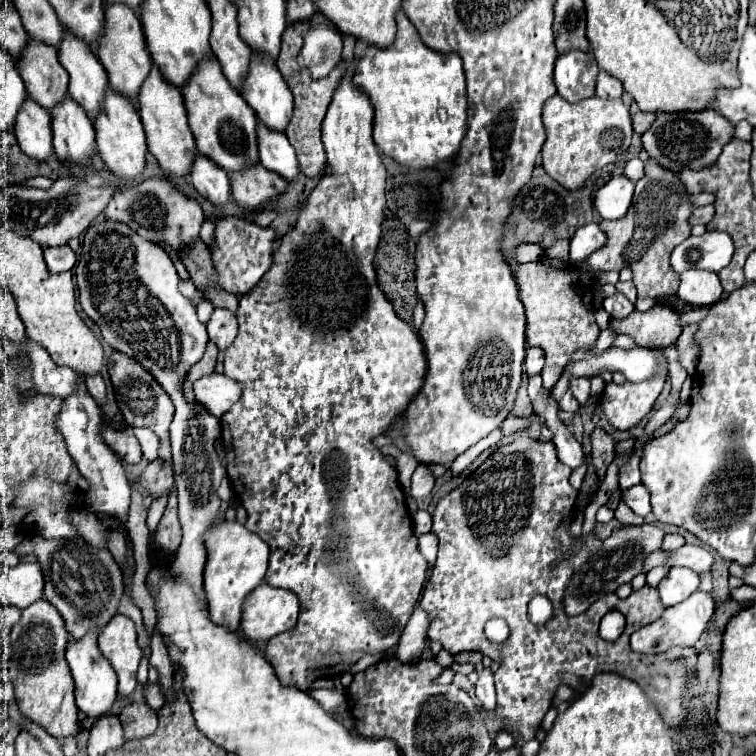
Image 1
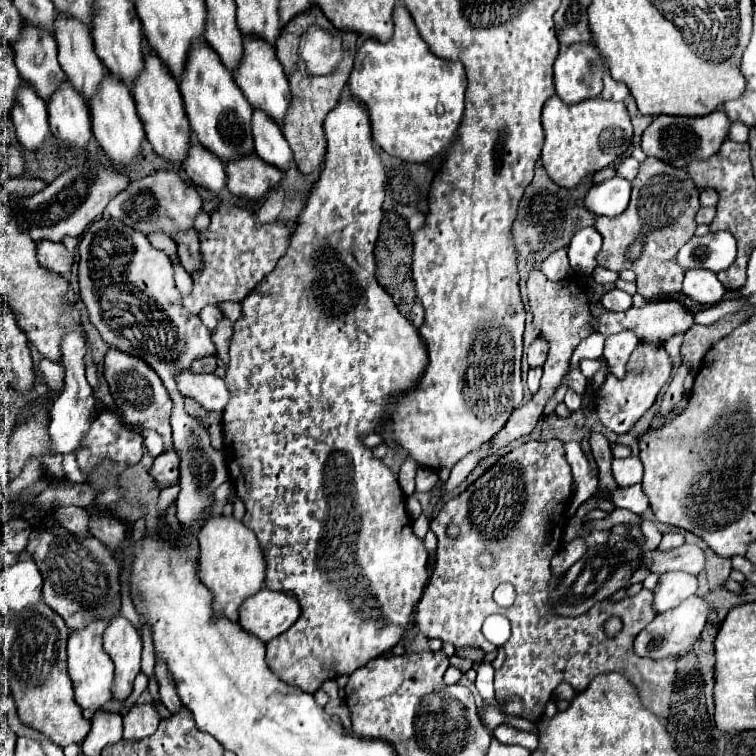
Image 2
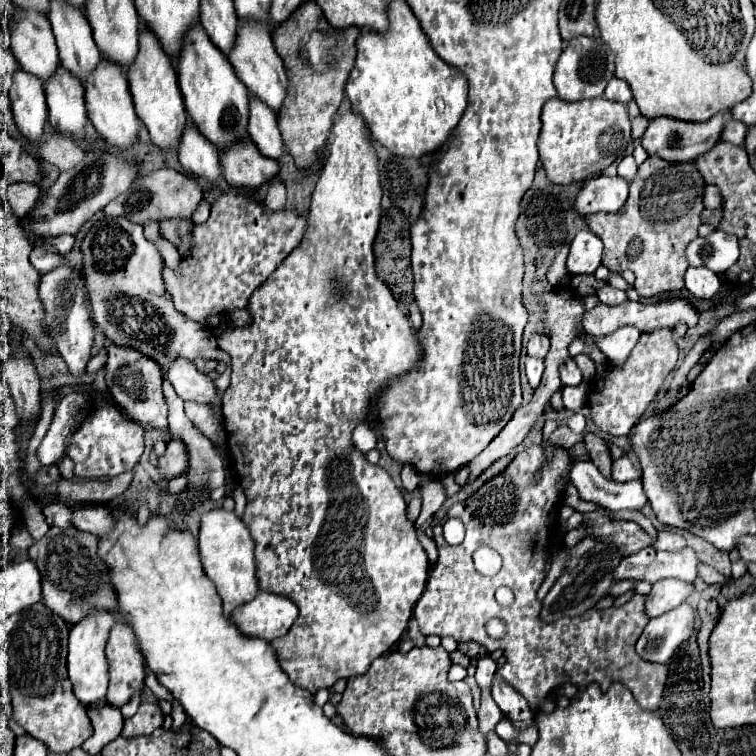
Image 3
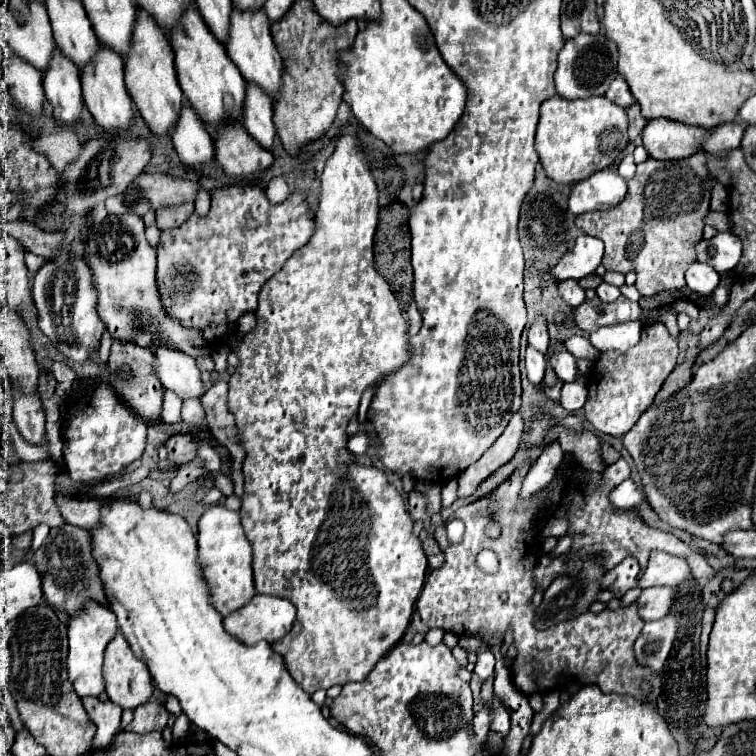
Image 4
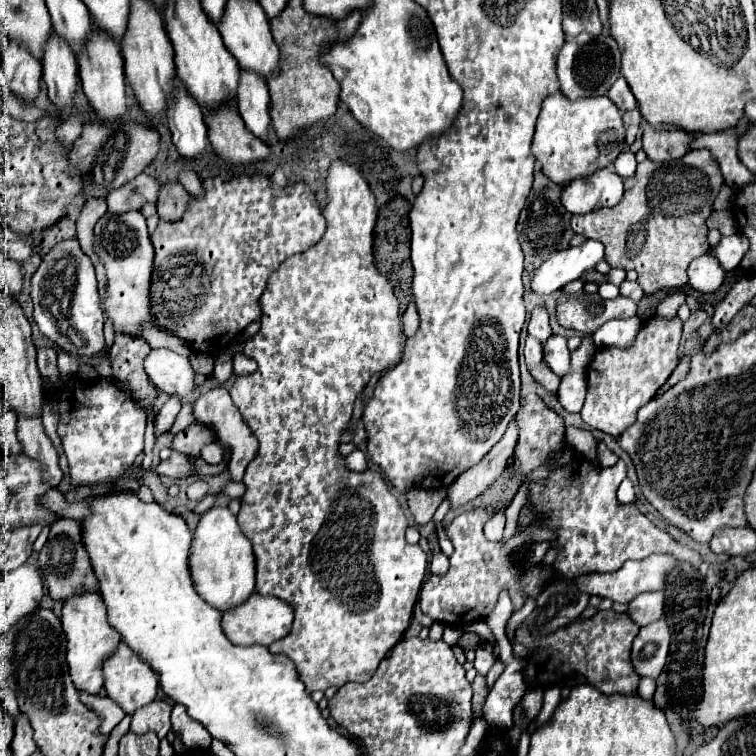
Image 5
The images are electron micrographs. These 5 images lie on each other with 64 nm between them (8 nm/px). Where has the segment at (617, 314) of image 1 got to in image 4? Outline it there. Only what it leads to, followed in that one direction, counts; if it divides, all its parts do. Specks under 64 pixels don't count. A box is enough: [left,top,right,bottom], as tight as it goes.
[596,282,620,302]

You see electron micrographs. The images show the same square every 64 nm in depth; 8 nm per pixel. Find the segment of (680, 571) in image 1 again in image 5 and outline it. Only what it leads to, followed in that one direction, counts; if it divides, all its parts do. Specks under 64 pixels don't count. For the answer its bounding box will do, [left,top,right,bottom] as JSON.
[628,592,664,626]

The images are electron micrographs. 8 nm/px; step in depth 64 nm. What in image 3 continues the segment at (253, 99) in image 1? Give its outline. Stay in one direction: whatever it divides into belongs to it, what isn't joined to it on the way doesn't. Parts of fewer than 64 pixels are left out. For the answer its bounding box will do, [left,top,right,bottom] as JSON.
[230,22,288,114]

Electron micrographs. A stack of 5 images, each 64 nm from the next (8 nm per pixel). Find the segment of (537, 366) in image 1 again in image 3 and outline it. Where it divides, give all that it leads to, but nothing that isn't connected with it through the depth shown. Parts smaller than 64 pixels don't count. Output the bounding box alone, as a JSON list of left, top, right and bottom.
[528,334,550,358]

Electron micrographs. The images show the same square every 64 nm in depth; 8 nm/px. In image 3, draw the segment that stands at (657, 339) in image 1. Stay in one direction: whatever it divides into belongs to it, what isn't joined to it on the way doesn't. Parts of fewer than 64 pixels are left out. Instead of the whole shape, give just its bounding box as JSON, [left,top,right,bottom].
[582,300,698,336]

